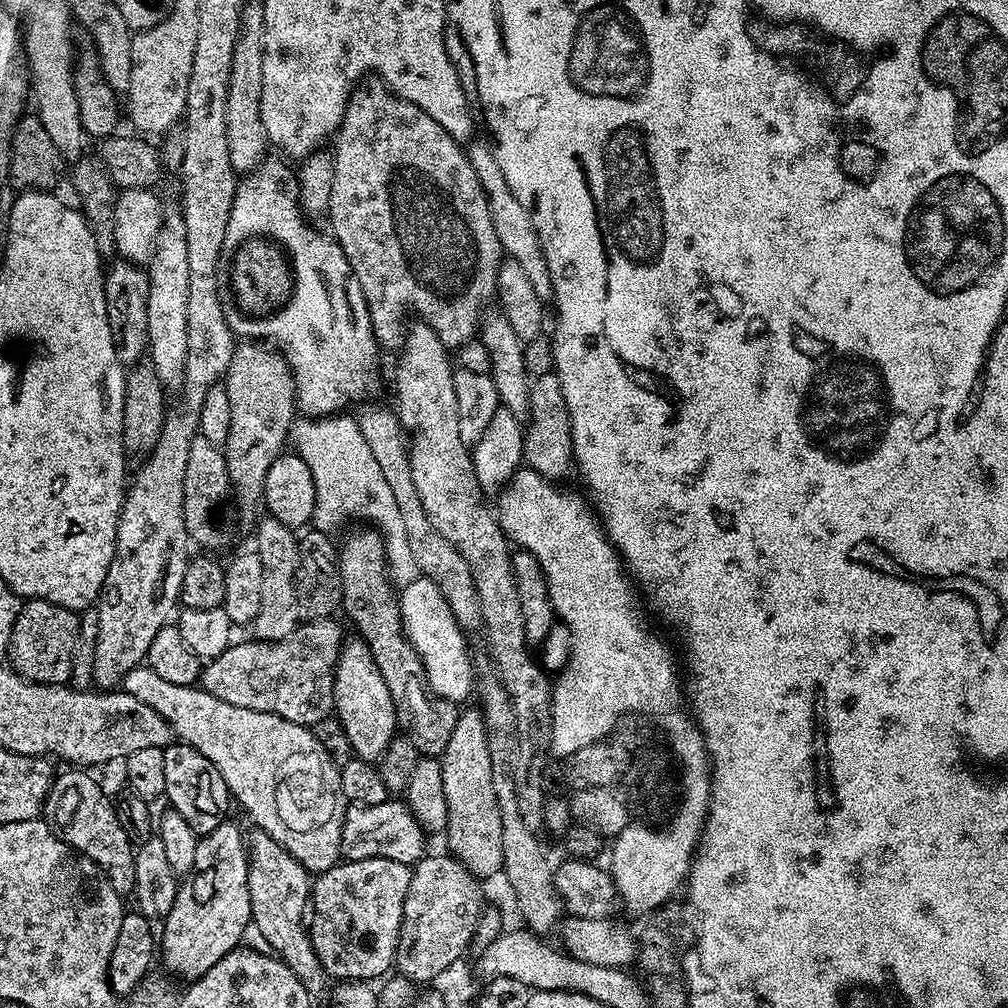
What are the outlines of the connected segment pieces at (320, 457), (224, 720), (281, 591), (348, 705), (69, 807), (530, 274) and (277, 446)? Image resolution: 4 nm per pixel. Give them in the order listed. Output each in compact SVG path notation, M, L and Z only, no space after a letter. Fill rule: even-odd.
M348 414L304 418L301 421L300 429L298 424L294 432L295 451L302 458L302 462L310 466L310 474L314 478L316 505L312 520L315 527L321 532L331 533L332 528L338 527L343 520L352 519L375 526L384 540L388 575L393 585L403 586L414 582L420 571L414 562L410 541L406 538L402 513L398 510L394 490L390 490L374 454L370 454L370 446L366 446L366 438L362 438L359 423L353 417L351 420Z
M149 666L130 670L130 674L124 676L122 688L123 691L134 694L138 702L146 702L150 710L160 714L183 743L210 758L218 774L222 774L231 799L235 803L237 800L244 807L245 814L256 823L255 827L259 831L283 846L309 874L326 872L341 859L340 830L345 809L340 808L340 768L330 753L323 748L322 742L311 727L295 724L269 712L255 712L242 706L230 706L230 702L214 698L214 694L199 686L166 682Z
M271 518L261 519L255 525L255 551L259 553L262 564L262 596L258 614L250 628L256 632L255 639L282 640L298 627L296 606L296 563L298 562L298 536L293 529L282 526L282 522Z
M359 638L345 639L340 645L340 657L334 674L334 716L349 740L351 751L361 760L379 761L390 746L392 737L398 732L396 707L390 698L390 690L386 690L386 682L382 682L382 673L378 670L378 666L374 666L374 658L368 645Z
M68 770L55 777L52 789L44 799L43 819L73 853L81 852L88 860L93 860L104 871L108 884L116 892L135 893L134 862L136 853L130 833L120 823L116 814L116 804L108 801L104 788L84 770Z
M472 142L467 145L466 155L478 182L486 194L486 202L490 210L490 218L494 222L494 230L500 239L500 247L511 259L520 263L522 270L526 270L526 278L534 286L534 291L542 298L552 295L552 286L548 283L548 267L544 265L544 255L540 252L540 243L532 225L532 215L514 198L514 190L506 186L506 177L502 175L502 166L498 166L498 158L491 147Z
M244 342L241 345L241 348L239 345L233 351L228 371L222 377L226 399L230 402L230 434L222 446L222 451L226 460L228 482L234 489L234 500L236 496L237 502L240 503L239 523L251 525L257 519L256 504L258 508L258 501L264 494L266 470L270 470L270 462L274 462L274 458L278 458L285 451L284 438L287 434L289 437L293 427L292 415L297 415L298 409L295 404L296 382L283 355L260 342Z

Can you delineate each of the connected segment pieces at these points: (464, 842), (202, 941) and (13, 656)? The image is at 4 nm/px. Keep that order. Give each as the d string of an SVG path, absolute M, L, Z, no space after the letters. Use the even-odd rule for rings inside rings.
M479 707L467 708L457 715L454 734L450 734L450 742L446 742L446 750L438 760L442 770L442 794L446 796L447 851L459 864L466 866L472 876L499 877L504 866L502 816L498 798L494 798L488 739Z
M225 822L197 839L192 871L179 881L174 906L170 914L162 921L164 937L162 935L159 937L158 952L159 955L164 955L164 964L173 977L181 976L184 982L191 982L202 974L206 974L206 970L210 970L214 962L218 962L226 954L233 952L243 941L240 939L251 924L252 907L248 889L246 836L245 833L240 833L238 825Z
M24 600L14 630L10 630L7 663L23 680L34 684L63 684L72 680L74 644L79 636L80 617L68 608L45 600Z

